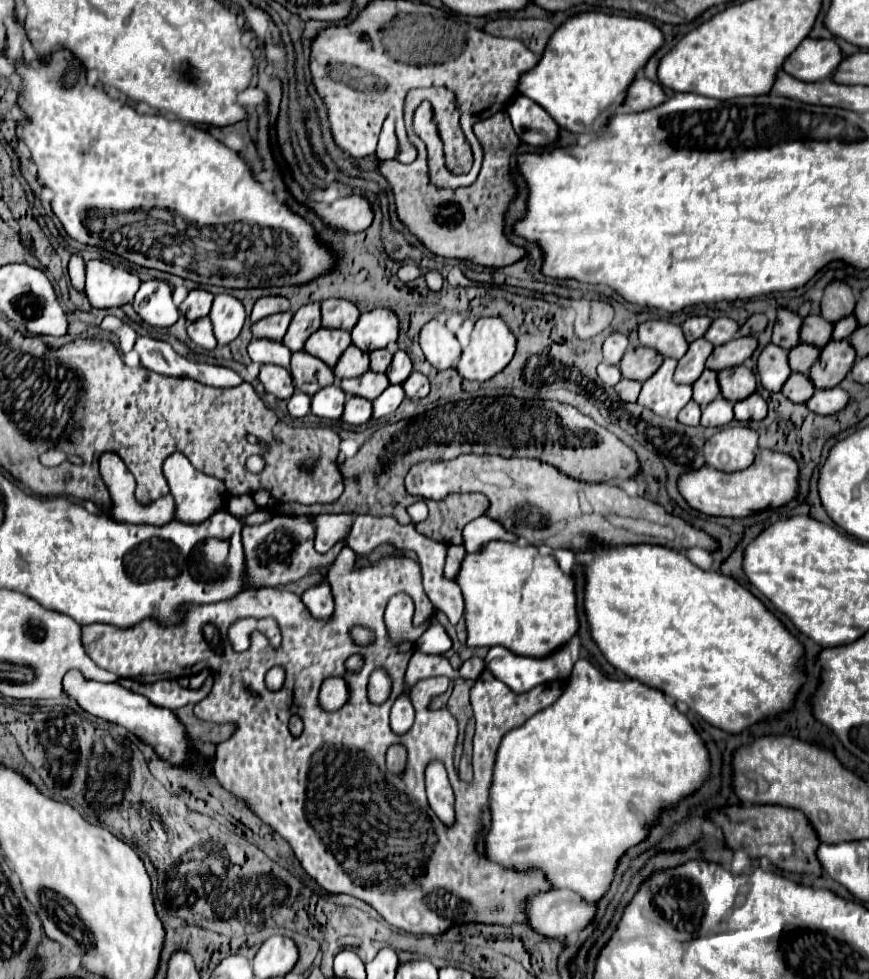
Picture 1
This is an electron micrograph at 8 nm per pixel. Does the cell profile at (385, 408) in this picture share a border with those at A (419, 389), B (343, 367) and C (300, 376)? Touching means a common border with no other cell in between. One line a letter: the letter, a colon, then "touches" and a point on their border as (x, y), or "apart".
A: touches (403, 390)
B: apart
C: apart

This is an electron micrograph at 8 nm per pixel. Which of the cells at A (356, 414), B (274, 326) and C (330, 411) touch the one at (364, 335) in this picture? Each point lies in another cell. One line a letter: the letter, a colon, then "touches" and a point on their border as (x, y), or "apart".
A: apart
B: apart
C: apart

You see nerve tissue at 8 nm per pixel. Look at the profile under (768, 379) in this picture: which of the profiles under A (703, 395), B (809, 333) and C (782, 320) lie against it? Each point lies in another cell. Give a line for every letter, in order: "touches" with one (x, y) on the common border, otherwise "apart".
A: apart
B: apart
C: touches (779, 346)

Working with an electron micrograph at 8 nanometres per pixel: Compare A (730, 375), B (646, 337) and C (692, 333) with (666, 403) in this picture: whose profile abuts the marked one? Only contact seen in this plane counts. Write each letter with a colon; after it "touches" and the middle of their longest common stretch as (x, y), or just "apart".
A: apart
B: touches (671, 357)
C: apart

